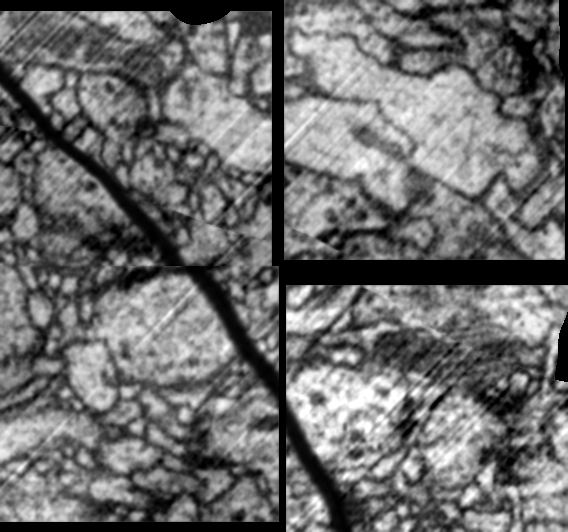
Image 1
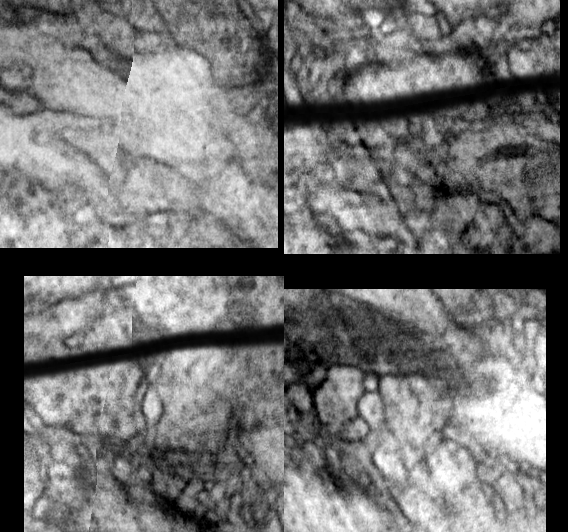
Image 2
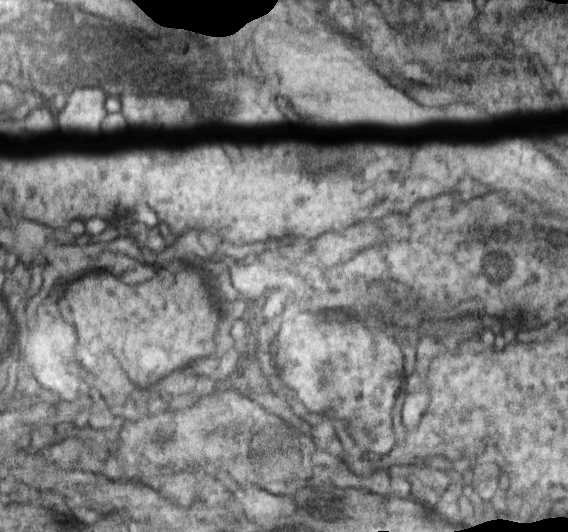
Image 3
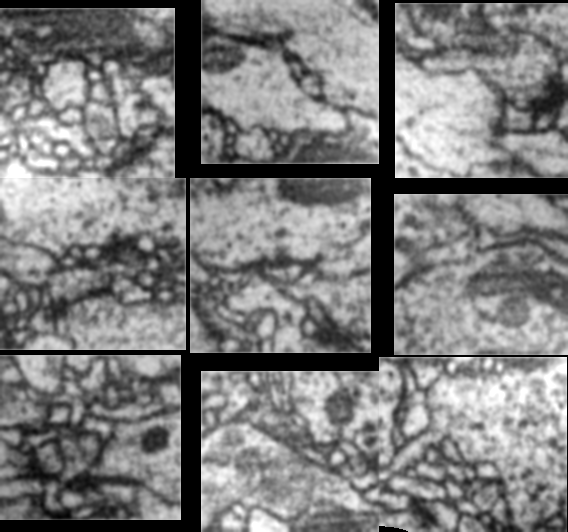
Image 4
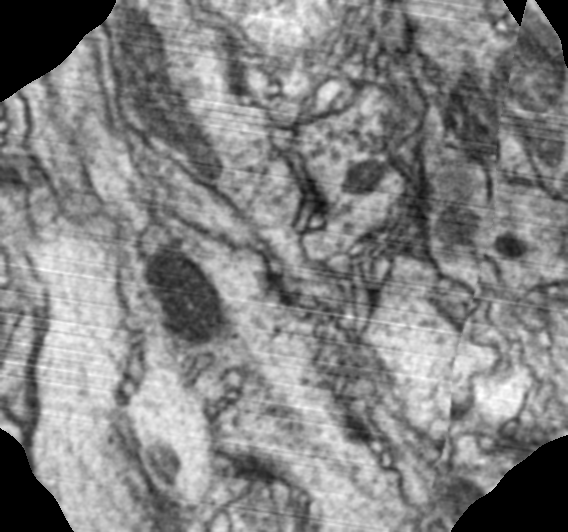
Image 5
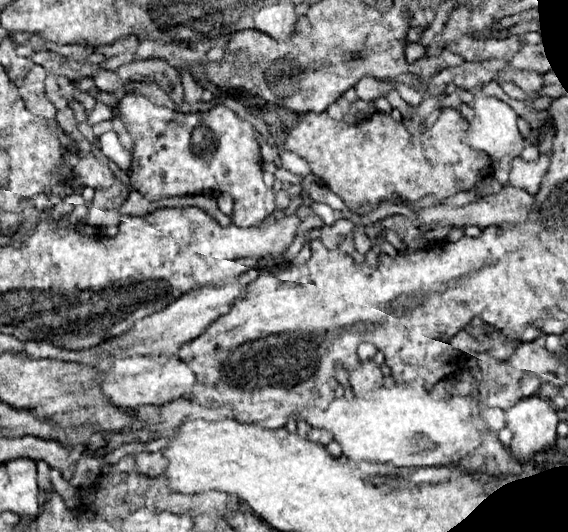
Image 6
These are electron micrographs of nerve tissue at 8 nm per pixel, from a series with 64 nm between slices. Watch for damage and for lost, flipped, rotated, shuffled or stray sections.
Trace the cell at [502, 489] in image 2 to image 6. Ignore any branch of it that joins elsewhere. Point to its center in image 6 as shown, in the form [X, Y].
[365, 377]

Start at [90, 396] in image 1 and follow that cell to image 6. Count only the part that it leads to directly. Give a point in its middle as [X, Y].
[493, 129]

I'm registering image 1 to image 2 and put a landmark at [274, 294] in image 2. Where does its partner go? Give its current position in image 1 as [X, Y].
[510, 291]

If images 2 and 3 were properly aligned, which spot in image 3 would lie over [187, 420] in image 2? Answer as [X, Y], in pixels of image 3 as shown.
[446, 427]

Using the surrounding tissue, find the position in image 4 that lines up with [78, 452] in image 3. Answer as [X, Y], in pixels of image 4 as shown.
[71, 451]

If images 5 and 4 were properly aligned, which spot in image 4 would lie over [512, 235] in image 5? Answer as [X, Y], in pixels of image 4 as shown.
[163, 448]

